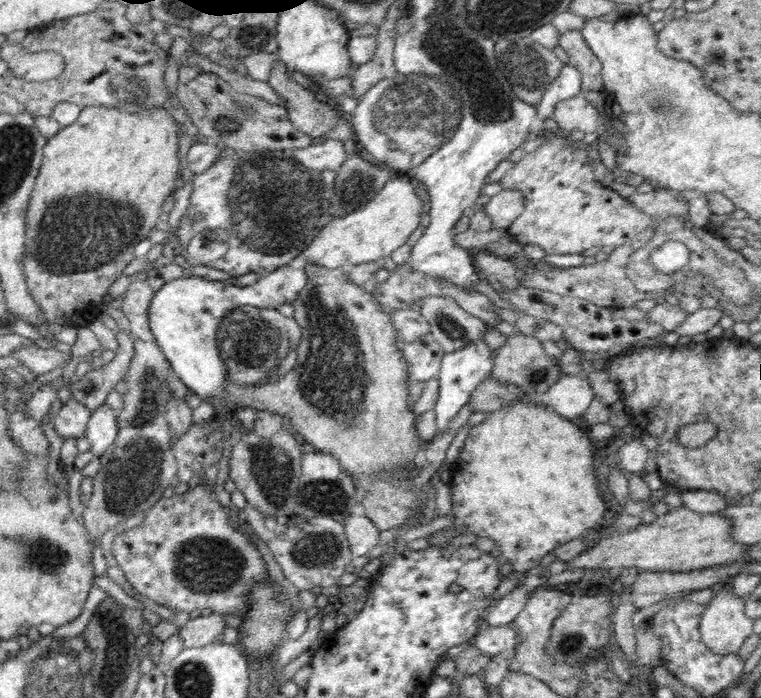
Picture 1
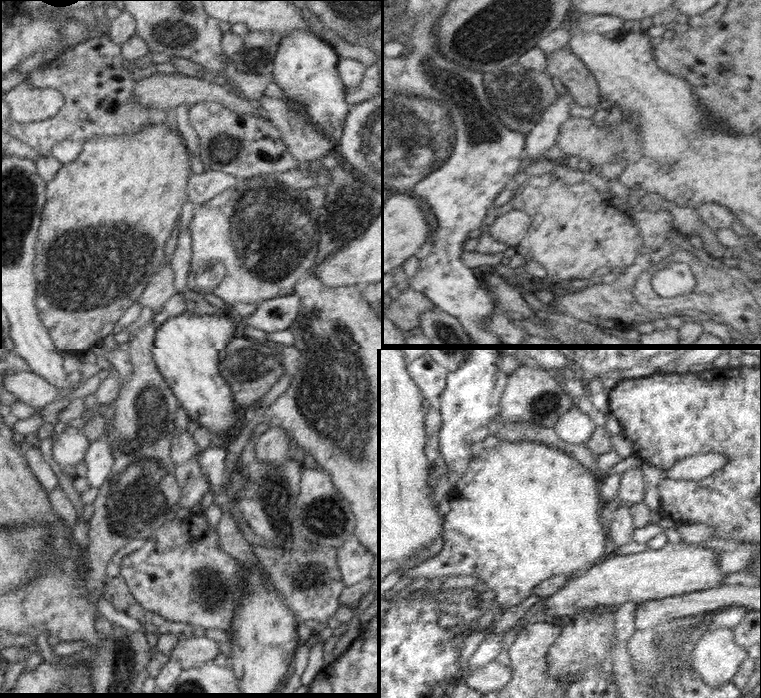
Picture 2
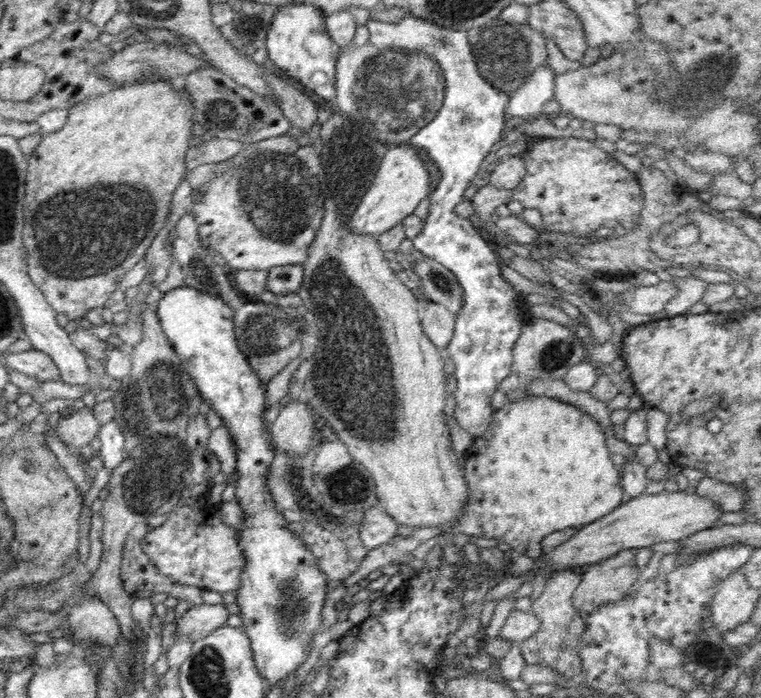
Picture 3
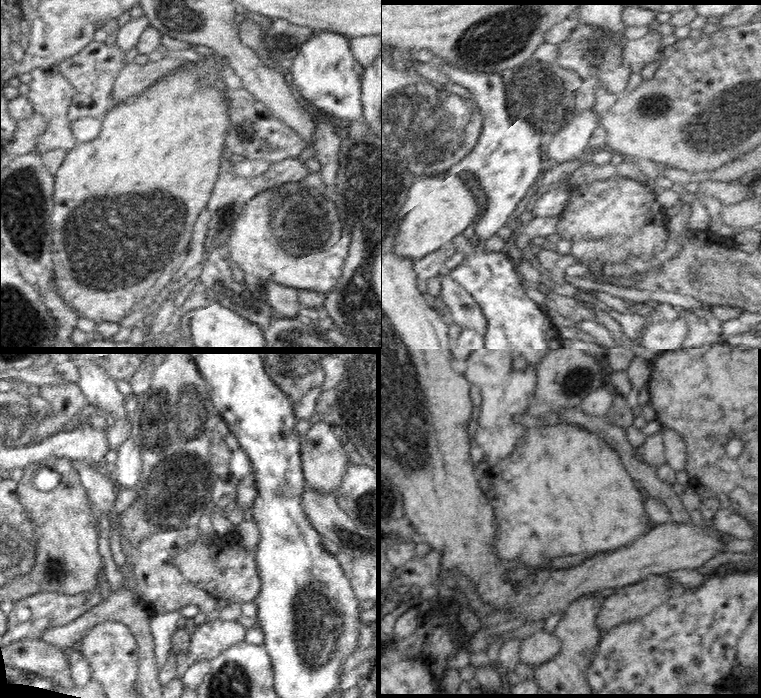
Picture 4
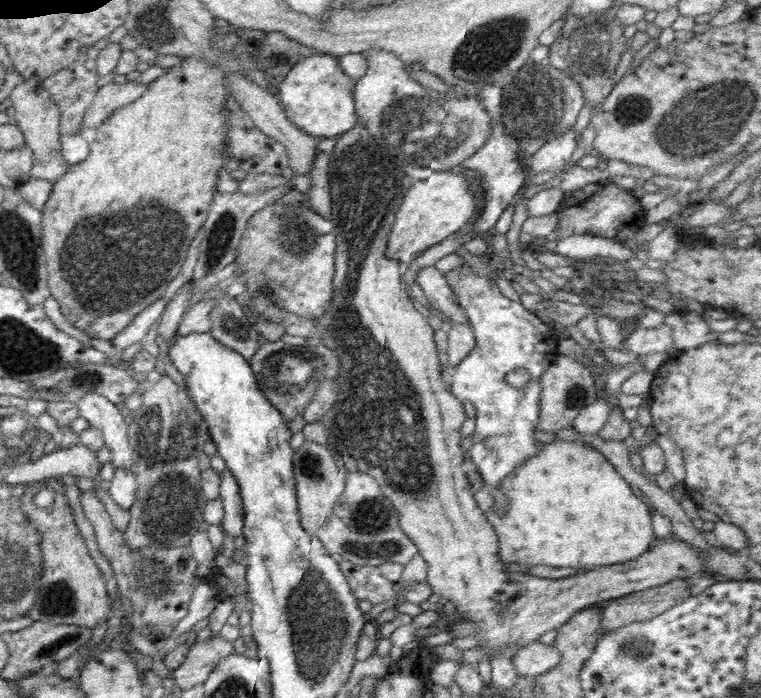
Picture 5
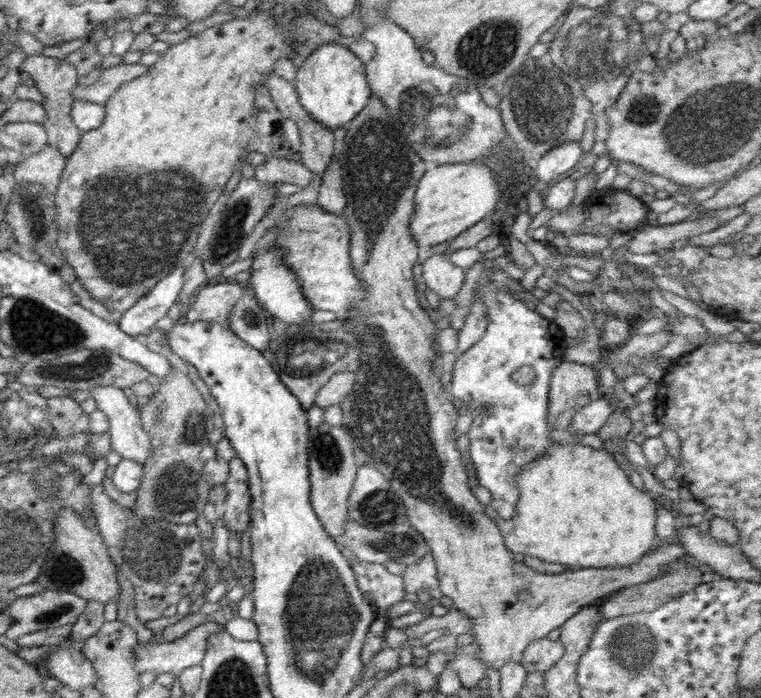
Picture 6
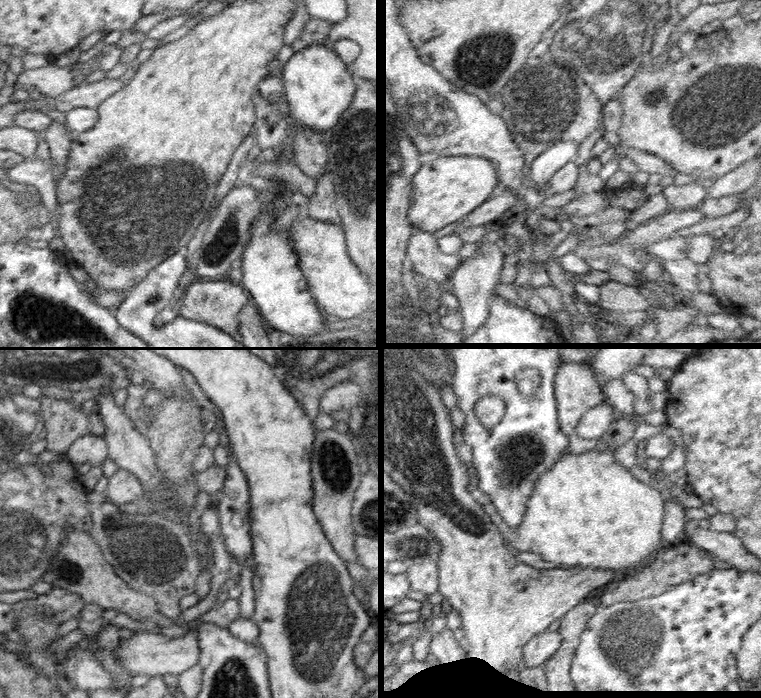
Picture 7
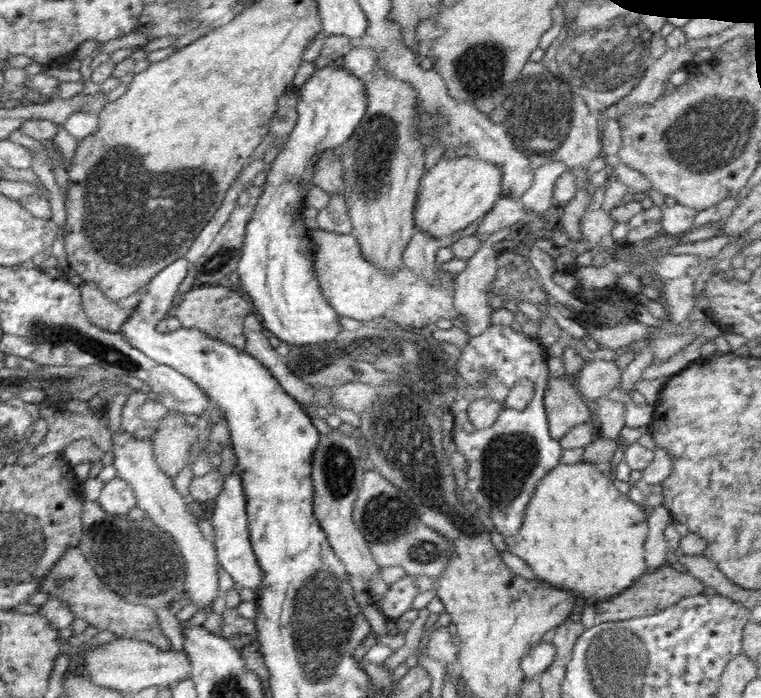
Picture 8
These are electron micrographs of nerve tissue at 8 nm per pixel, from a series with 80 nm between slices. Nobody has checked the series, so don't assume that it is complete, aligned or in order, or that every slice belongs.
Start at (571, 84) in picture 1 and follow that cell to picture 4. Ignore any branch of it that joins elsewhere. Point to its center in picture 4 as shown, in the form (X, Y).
(573, 142)

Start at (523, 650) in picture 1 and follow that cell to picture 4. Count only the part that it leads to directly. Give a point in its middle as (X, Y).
(566, 676)

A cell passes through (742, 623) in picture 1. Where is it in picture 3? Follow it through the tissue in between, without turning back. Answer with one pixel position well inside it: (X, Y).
(733, 603)

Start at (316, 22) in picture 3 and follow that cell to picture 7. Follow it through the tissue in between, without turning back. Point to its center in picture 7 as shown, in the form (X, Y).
(317, 85)

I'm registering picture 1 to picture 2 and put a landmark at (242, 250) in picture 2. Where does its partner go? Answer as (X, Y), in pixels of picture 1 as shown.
(245, 223)

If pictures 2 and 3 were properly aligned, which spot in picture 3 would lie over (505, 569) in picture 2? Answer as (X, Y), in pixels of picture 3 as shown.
(525, 519)

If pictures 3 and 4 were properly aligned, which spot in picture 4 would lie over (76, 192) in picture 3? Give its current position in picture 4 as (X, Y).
(104, 205)

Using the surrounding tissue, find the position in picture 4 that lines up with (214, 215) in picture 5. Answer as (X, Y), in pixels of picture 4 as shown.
(222, 197)

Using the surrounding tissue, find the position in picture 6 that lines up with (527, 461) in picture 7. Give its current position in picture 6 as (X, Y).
(522, 459)

